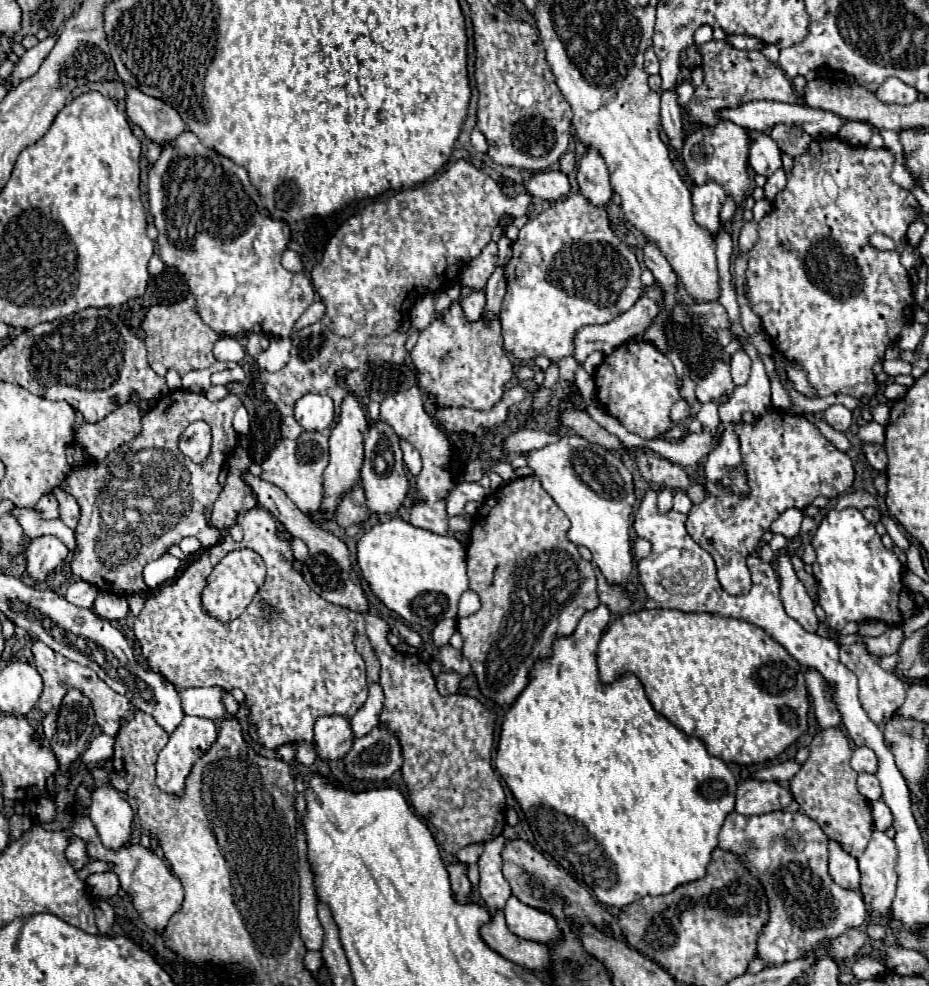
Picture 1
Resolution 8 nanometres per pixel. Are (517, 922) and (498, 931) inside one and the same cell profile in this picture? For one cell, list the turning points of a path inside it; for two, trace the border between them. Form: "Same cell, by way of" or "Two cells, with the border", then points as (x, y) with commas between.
Two cells, with the border (503, 911), (506, 924), (508, 925), (510, 932), (513, 932), (516, 936), (519, 936), (524, 940), (533, 940), (534, 942), (539, 942), (546, 945)

